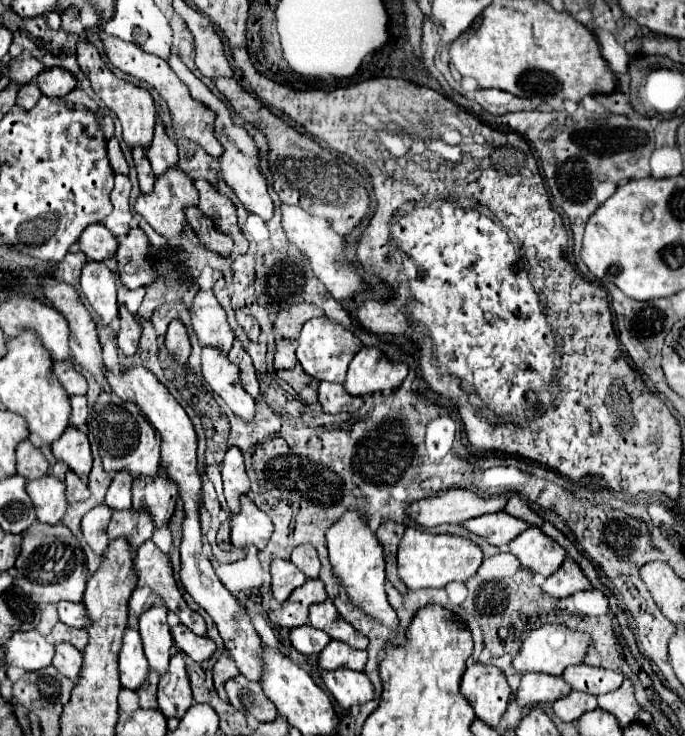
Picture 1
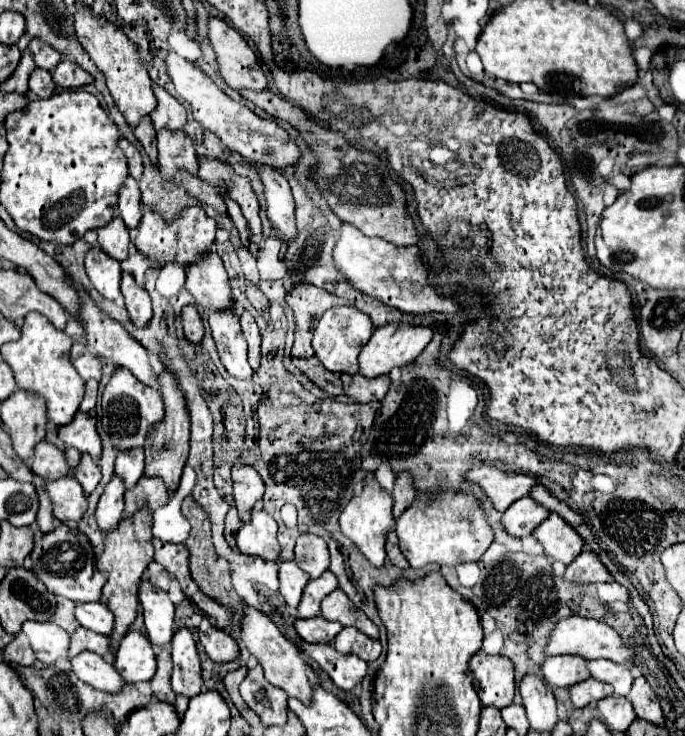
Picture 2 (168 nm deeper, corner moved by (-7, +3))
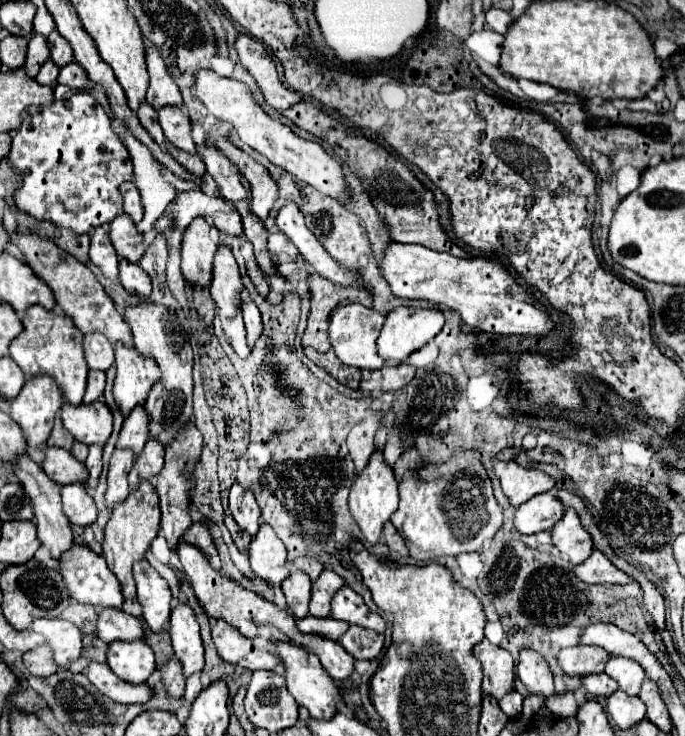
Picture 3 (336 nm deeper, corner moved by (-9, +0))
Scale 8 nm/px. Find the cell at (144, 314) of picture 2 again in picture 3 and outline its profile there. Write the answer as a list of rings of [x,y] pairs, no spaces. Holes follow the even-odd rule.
[[[124,259],[120,261],[120,283],[130,295],[138,295],[142,301],[150,297],[150,291],[152,291],[150,277],[138,265],[128,263]]]

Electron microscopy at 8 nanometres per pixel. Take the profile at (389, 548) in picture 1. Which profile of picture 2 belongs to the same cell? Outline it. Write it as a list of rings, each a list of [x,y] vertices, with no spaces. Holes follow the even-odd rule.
[[[402,472],[396,476],[396,484],[392,490],[394,496],[394,518],[398,518],[416,498],[416,488],[414,488],[414,480],[408,472]]]

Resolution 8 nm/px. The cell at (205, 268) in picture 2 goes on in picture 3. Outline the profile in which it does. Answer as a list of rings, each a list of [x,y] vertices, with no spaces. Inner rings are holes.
[[[196,217],[184,231],[182,241],[182,275],[190,285],[210,287],[214,255],[218,245],[212,241],[210,223],[204,217]]]

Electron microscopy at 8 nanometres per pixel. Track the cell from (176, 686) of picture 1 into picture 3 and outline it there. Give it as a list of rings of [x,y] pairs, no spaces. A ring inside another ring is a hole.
[[[174,605],[170,615],[170,637],[172,647],[182,663],[184,677],[190,677],[194,671],[204,669],[204,647],[198,631],[198,621],[194,611],[188,605]]]

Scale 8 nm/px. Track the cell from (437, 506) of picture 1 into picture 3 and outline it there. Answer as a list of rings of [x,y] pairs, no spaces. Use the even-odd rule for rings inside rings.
[[[494,461],[494,473],[502,485],[504,495],[508,497],[510,505],[518,507],[524,501],[532,499],[538,493],[546,493],[554,489],[554,479],[550,479],[546,473],[536,469],[524,469],[518,463],[510,461]]]

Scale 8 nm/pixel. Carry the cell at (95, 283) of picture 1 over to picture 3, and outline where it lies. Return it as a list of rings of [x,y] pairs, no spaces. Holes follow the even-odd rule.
[[[98,227],[92,243],[90,243],[90,261],[108,277],[110,281],[118,279],[118,255],[114,253],[114,247],[108,237],[106,227]]]

